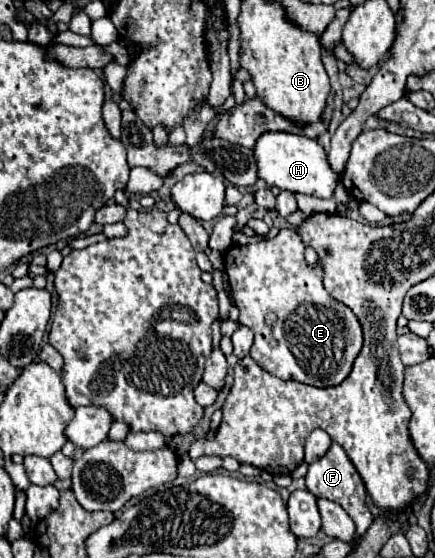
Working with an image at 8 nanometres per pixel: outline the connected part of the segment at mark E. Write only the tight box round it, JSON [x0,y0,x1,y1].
[224,228,362,388]

